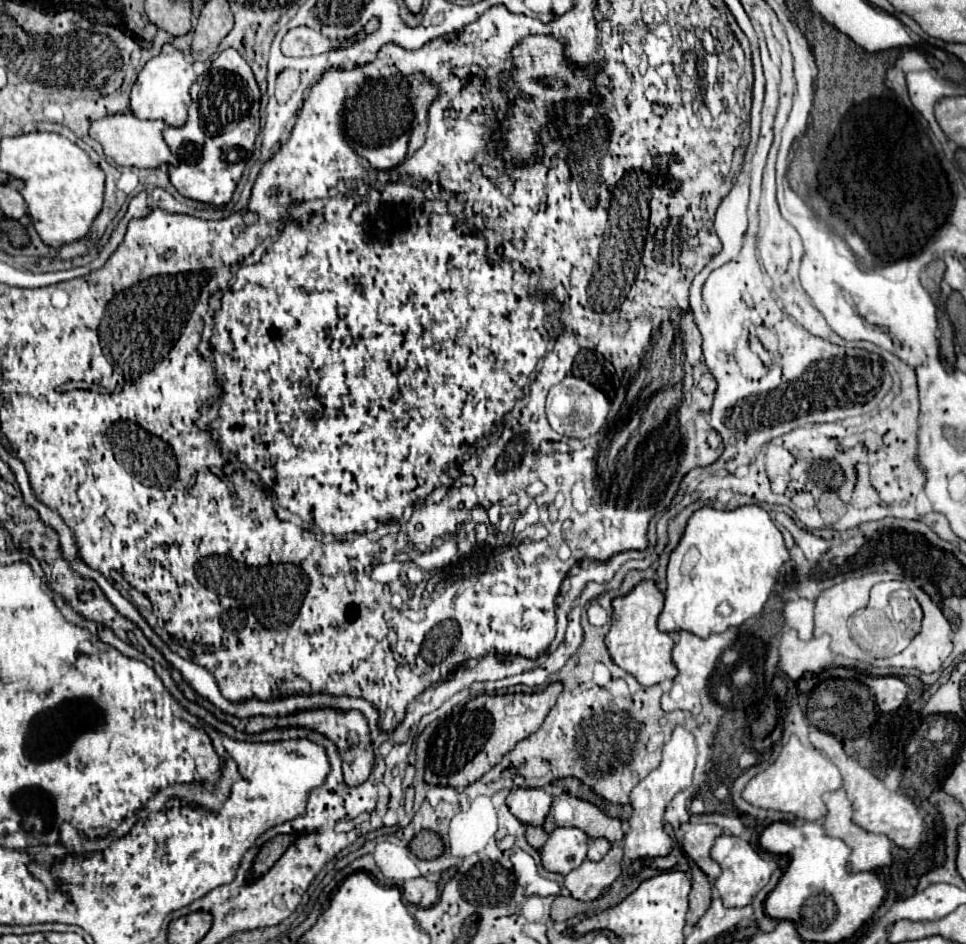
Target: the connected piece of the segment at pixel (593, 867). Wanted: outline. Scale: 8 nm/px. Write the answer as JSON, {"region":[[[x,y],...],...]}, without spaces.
{"region":[[[613,845],[611,851],[597,863],[585,859],[577,869],[565,875],[565,887],[571,891],[571,897],[579,901],[597,899],[621,875],[621,859],[623,849],[619,845]]]}

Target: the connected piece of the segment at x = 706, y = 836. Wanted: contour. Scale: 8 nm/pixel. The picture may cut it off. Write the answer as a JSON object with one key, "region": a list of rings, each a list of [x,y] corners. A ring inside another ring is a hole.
{"region":[[[683,823],[681,831],[683,831],[683,841],[681,841],[683,851],[701,867],[701,871],[709,879],[717,879],[721,873],[721,867],[709,857],[709,851],[713,847],[715,837],[723,833],[723,829],[719,829],[717,825]]]}

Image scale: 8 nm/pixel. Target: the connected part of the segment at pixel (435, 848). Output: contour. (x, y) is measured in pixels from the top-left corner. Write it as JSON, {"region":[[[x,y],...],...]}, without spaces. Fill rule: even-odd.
{"region":[[[421,831],[419,835],[413,837],[413,841],[409,843],[409,849],[419,857],[419,859],[435,859],[439,855],[443,855],[443,841],[437,833],[433,831]]]}

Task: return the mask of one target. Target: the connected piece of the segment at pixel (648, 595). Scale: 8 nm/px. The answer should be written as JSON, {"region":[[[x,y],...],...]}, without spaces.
{"region":[[[643,581],[629,595],[613,599],[613,623],[605,637],[611,659],[645,687],[671,681],[677,675],[677,667],[671,661],[671,649],[675,643],[669,633],[661,633],[657,629],[657,617],[663,611],[663,601],[665,597],[653,581]]]}

